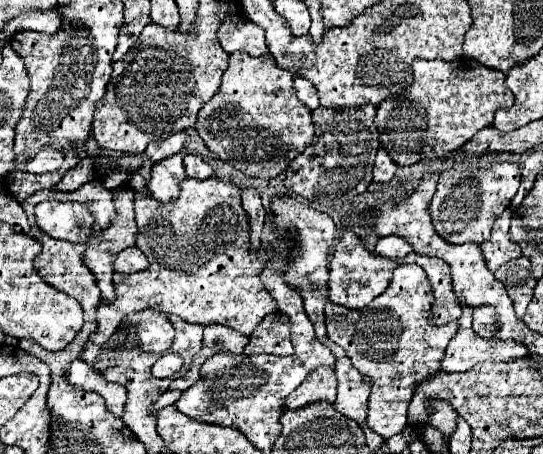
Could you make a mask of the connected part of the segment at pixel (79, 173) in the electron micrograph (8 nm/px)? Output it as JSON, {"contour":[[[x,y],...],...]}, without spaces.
{"contour":[[[84,158],[84,166],[76,166],[72,168],[64,178],[62,182],[56,186],[56,190],[60,192],[74,192],[78,190],[82,184],[94,180],[96,174],[94,174],[94,168],[92,168],[92,160],[90,158]]]}

